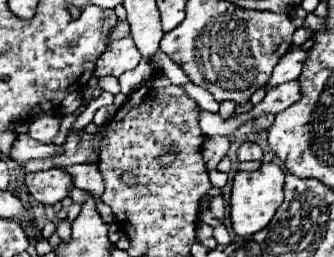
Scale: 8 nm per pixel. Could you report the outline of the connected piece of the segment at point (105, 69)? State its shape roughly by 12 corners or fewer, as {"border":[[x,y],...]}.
{"border":[[114,40],[96,62],[94,76],[134,70],[140,52],[134,40]]}

